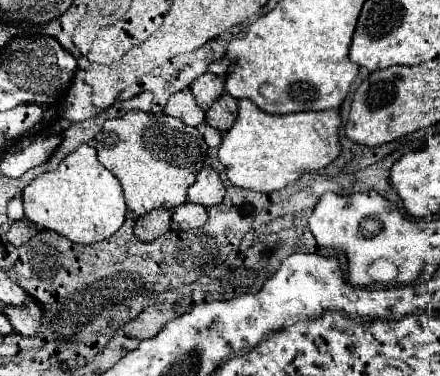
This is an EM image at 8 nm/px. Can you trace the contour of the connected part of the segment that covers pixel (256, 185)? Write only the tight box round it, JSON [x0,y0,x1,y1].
[218,99,340,193]

